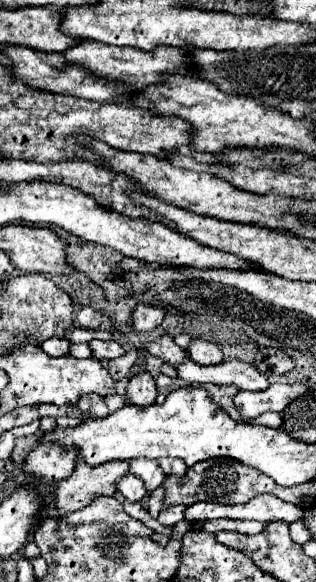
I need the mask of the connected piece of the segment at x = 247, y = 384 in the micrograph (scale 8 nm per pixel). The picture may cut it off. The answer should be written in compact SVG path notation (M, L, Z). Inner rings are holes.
M186 358L178 368L178 378L198 384L216 386L238 386L240 390L266 390L270 386L268 378L260 374L252 364L242 360L224 360L216 366L200 366Z

